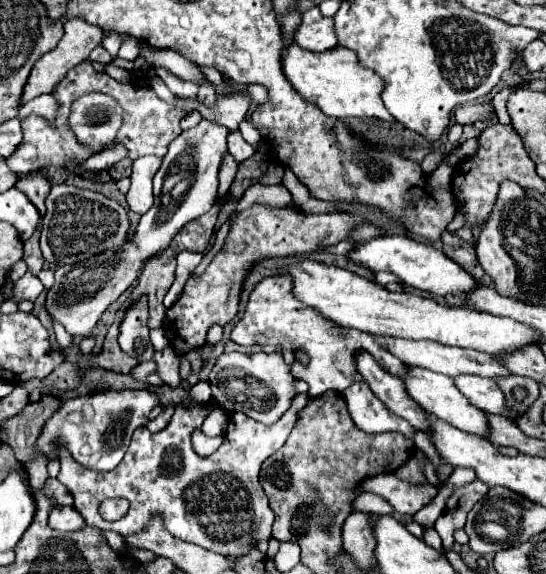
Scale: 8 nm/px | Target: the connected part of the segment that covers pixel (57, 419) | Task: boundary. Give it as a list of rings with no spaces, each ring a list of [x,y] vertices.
[[[103,391],[95,395],[85,395],[61,403],[61,407],[47,419],[41,435],[35,443],[35,453],[41,453],[47,461],[59,459],[61,447],[65,447],[71,457],[85,469],[111,471],[115,469],[131,441],[137,427],[147,425],[149,411],[157,405],[157,395],[153,391]]]

